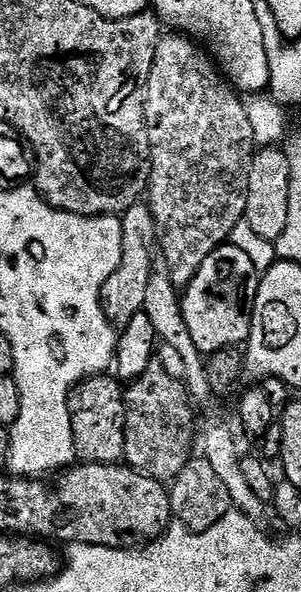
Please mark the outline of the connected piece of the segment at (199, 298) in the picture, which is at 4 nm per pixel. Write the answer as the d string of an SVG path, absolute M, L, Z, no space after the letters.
M230 242L222 244L217 250L213 250L213 254L209 254L209 258L205 258L205 262L201 262L201 266L195 272L193 282L181 296L185 326L189 326L193 346L197 346L199 352L210 354L226 348L246 345L248 338L251 337L253 310L255 309L260 279L261 273L254 268L249 255Z

